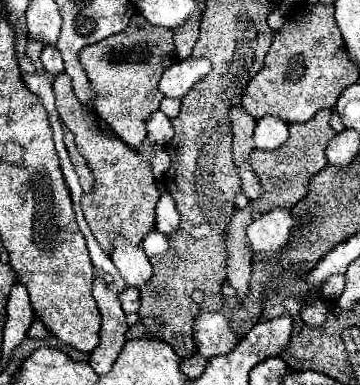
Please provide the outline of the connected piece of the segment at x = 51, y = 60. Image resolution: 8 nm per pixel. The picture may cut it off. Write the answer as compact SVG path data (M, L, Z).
M45 46L45 50L41 52L41 62L43 62L45 70L51 72L51 74L61 74L63 72L63 60L61 60L61 54L59 54L57 46Z

